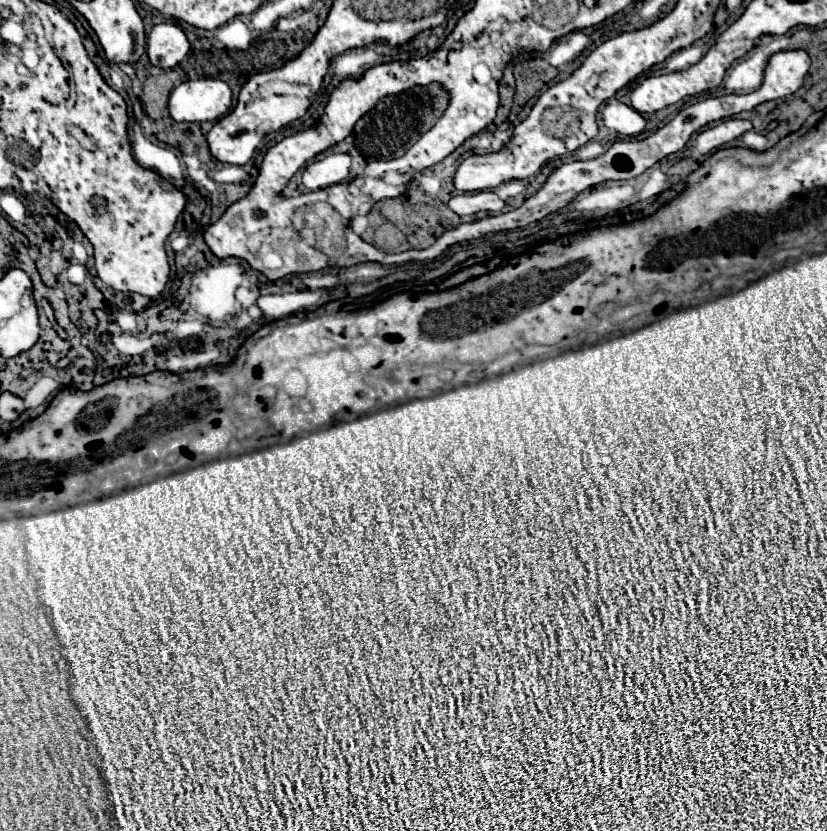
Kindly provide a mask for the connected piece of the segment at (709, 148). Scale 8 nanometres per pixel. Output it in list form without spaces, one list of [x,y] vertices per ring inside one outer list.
[[[725,119],[705,131],[701,131],[697,135],[697,141],[695,141],[695,149],[701,153],[701,155],[711,155],[715,153],[717,149],[721,149],[725,143],[741,137],[745,131],[753,129],[751,121],[743,121],[743,119]]]

